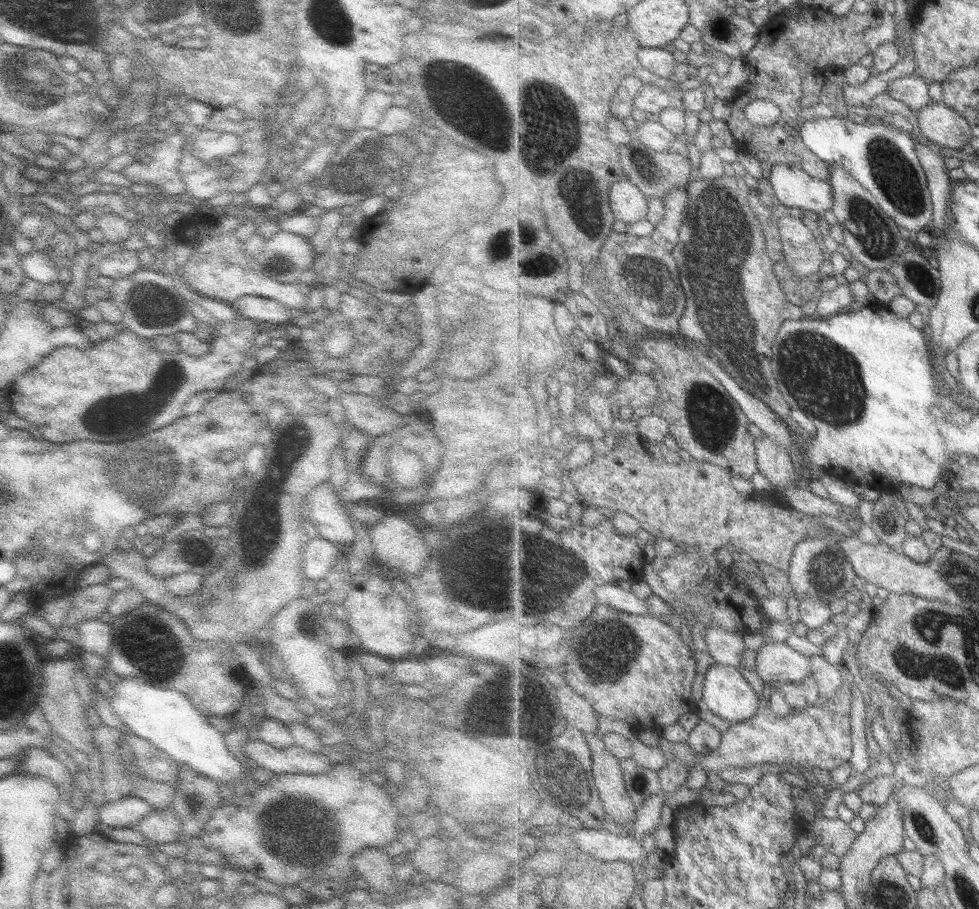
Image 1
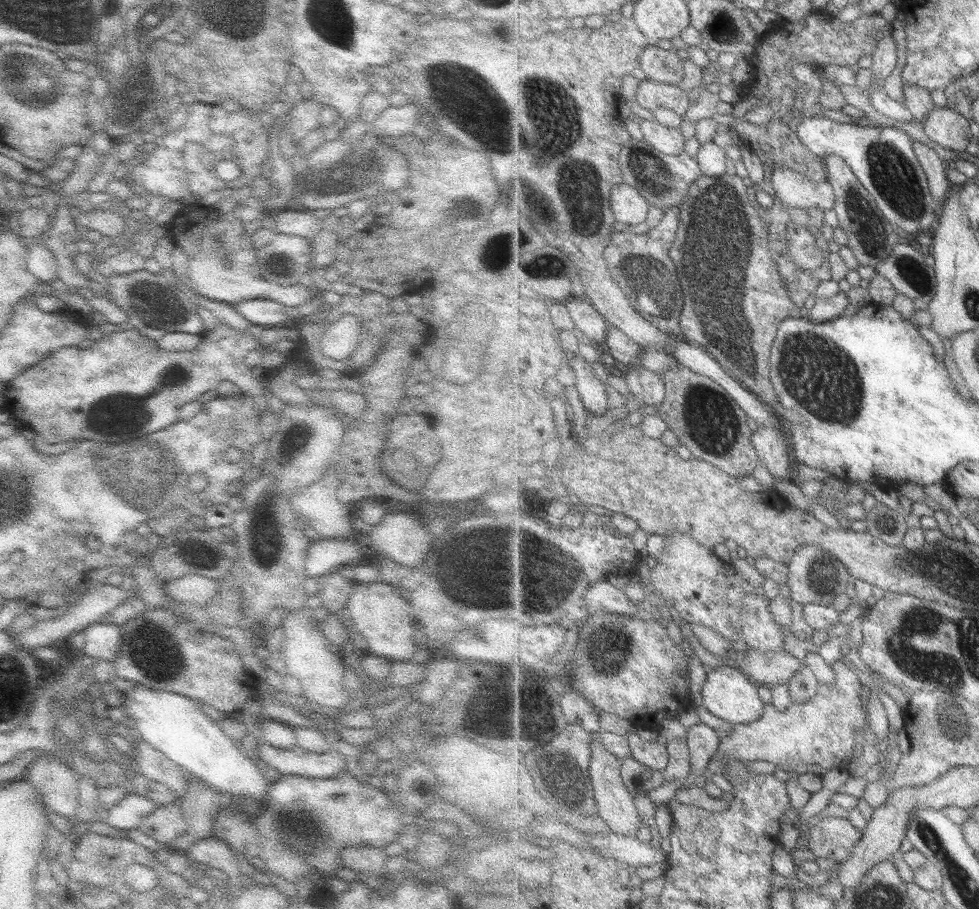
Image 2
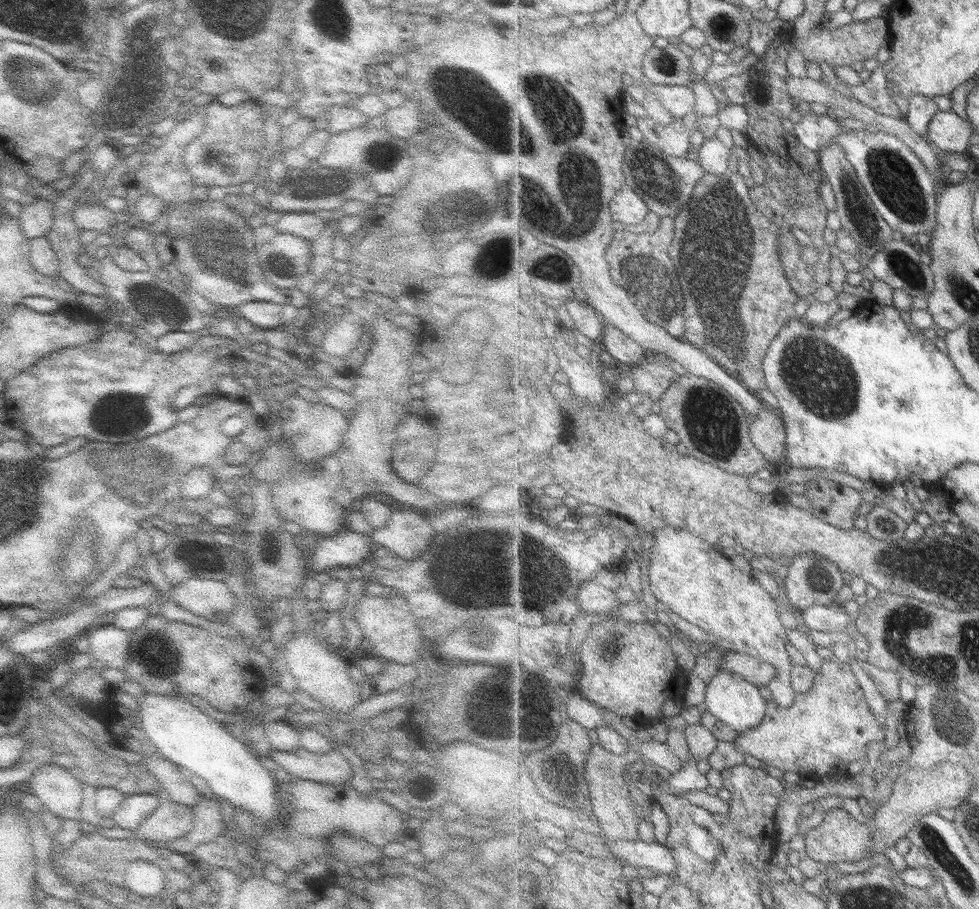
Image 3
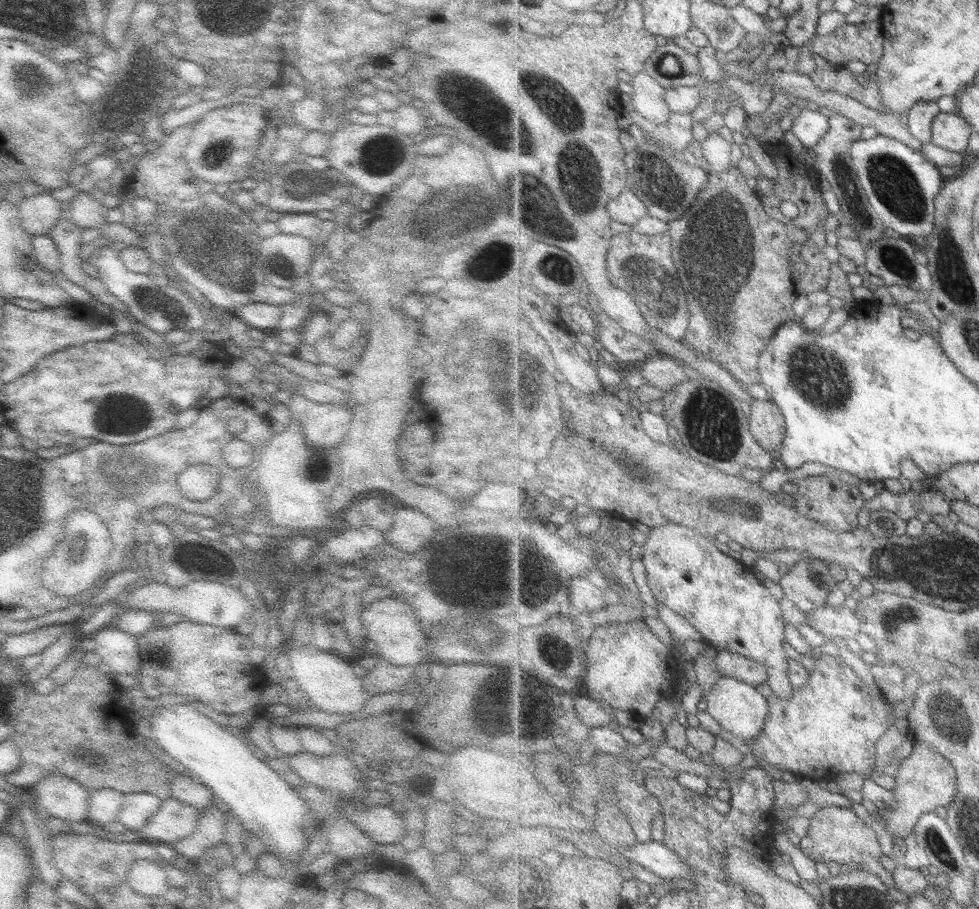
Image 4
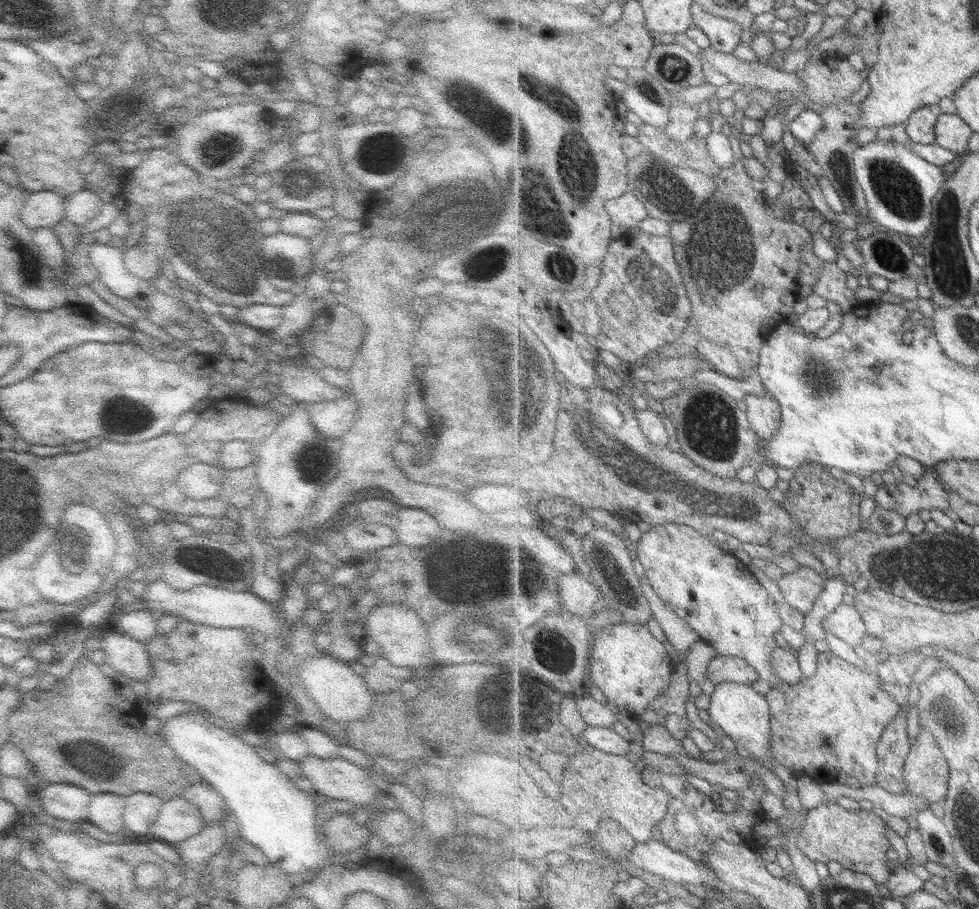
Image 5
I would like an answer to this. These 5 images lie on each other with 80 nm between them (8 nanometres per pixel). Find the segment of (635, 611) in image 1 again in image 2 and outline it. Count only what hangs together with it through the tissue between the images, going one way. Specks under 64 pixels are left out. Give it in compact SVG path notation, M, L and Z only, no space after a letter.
M607 580L591 584L591 588L587 592L587 598L589 598L591 612L605 611L615 614L627 614L630 617L639 614L637 602L630 600L623 590L613 586Z

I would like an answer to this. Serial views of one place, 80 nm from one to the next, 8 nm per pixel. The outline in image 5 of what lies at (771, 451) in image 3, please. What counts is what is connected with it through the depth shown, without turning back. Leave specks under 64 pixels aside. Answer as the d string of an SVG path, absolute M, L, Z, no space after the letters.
M750 394L743 401L752 430L761 442L771 441L779 431L782 421L782 406L770 394Z

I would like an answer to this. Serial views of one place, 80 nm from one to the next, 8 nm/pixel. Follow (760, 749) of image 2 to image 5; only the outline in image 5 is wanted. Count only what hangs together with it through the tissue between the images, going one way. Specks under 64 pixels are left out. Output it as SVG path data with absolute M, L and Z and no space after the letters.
M831 652L819 656L819 667L813 676L803 679L799 685L784 683L773 686L766 694L772 715L772 735L770 736L770 755L781 767L789 768L796 774L823 782L834 782L839 774L855 778L860 788L875 786L880 772L878 744L883 730L891 724L901 706L881 688L877 672L861 672L855 666L847 666L839 656Z

